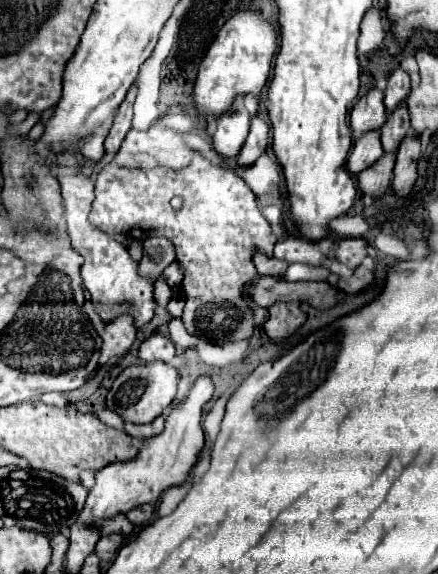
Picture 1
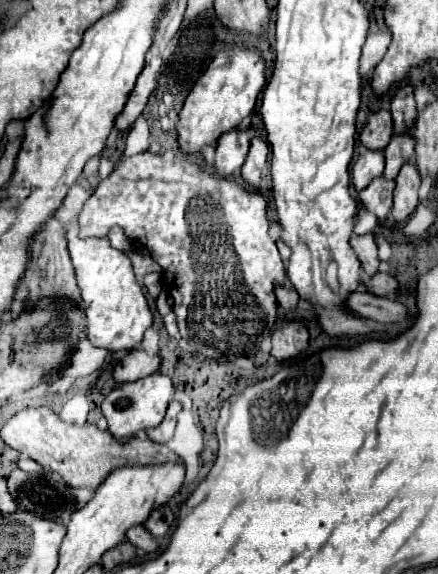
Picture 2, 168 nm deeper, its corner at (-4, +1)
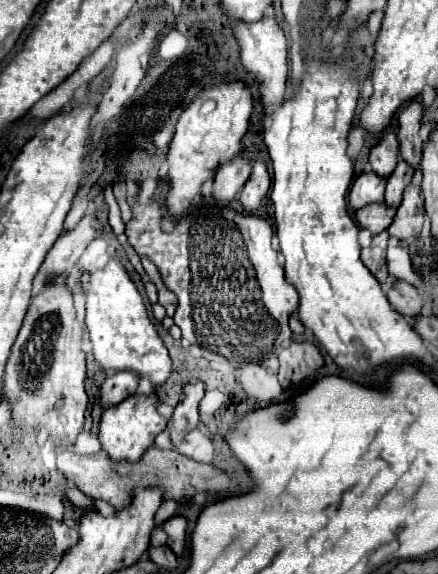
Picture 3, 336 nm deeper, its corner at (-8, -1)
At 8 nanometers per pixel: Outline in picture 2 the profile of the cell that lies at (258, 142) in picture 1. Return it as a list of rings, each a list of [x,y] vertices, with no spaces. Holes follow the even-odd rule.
[[[254,135],[252,137],[252,145],[248,151],[248,157],[242,165],[242,179],[246,181],[248,189],[258,189],[260,187],[260,177],[262,177],[262,169],[268,161],[268,143],[266,139]]]

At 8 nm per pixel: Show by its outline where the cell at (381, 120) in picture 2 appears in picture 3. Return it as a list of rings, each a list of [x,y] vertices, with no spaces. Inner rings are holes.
[[[388,133],[382,137],[382,141],[376,147],[372,147],[370,165],[380,177],[388,179],[396,163],[398,163],[398,141],[394,133]]]

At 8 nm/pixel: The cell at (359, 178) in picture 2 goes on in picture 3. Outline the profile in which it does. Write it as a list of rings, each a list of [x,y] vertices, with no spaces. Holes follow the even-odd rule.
[[[362,173],[360,177],[356,177],[350,189],[348,205],[352,207],[352,211],[358,211],[370,203],[380,203],[384,201],[384,187],[386,179],[378,177],[376,173]]]

